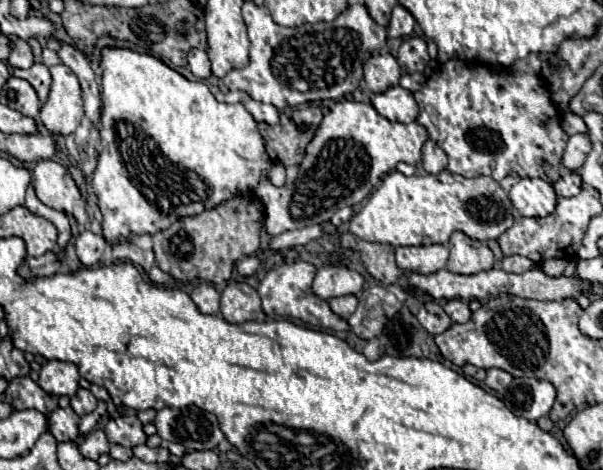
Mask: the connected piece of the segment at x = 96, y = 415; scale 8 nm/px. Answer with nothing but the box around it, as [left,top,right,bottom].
[79,400,106,435]

